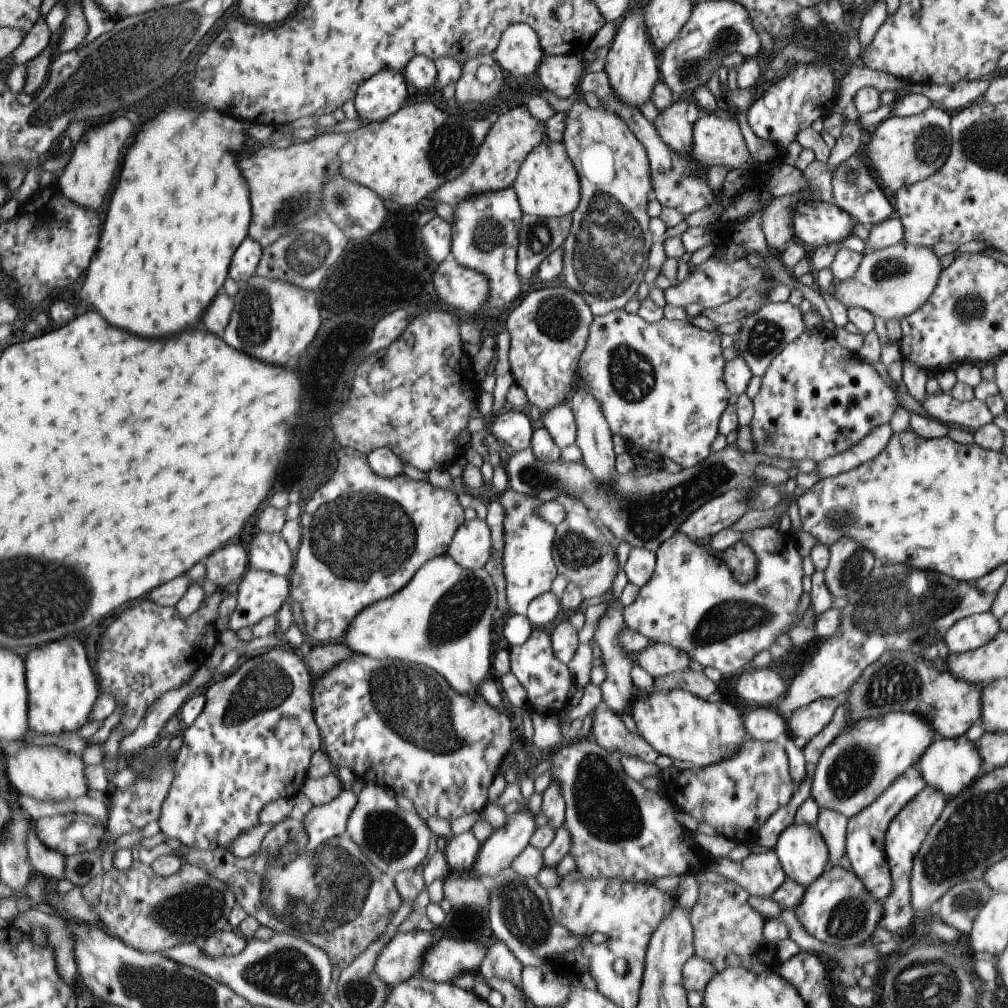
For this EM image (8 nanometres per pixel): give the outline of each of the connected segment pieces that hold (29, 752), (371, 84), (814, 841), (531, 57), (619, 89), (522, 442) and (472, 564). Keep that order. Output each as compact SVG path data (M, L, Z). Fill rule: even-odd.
M29 743L12 752L6 762L4 773L9 787L17 795L24 795L40 802L62 802L63 800L81 798L89 791L85 765L80 756L58 746L38 746Z
M382 70L358 88L355 108L362 122L382 121L401 110L408 101L409 88L403 72Z
M792 824L776 842L774 851L790 881L806 888L828 869L828 850L815 828Z
M517 23L504 30L491 56L509 79L522 80L535 73L544 53L532 25Z
M634 5L632 10L626 12L617 24L616 34L610 44L604 70L609 77L610 85L621 101L640 109L640 105L651 98L652 90L661 78L657 52L651 44L645 24L645 7Z
M502 412L491 417L486 428L504 445L507 453L522 451L531 447L533 436L531 420L524 412Z
M485 520L465 521L455 533L448 554L461 568L477 570L489 562L492 551L490 528Z

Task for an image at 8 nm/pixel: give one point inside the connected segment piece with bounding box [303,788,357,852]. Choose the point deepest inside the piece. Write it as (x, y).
(322, 823)

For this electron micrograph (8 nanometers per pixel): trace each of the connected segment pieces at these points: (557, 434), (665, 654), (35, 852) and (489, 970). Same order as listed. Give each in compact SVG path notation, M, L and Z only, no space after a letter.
M568 402L556 406L553 410L543 414L545 430L550 434L551 440L561 450L576 443L577 425L575 417Z
M652 642L639 653L637 664L654 680L690 667L690 658L684 652L663 643Z
M33 821L27 841L29 862L38 875L43 875L48 881L62 881L65 879L65 863L67 858L58 852L46 849L33 832Z
M496 942L486 950L477 975L481 980L501 977L513 986L520 987L523 968L515 955L502 942Z

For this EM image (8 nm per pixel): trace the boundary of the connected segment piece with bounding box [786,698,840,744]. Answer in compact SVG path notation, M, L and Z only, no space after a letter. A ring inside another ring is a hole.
M818 698L798 708L786 722L789 736L800 744L810 741L833 720L839 706L840 699Z

